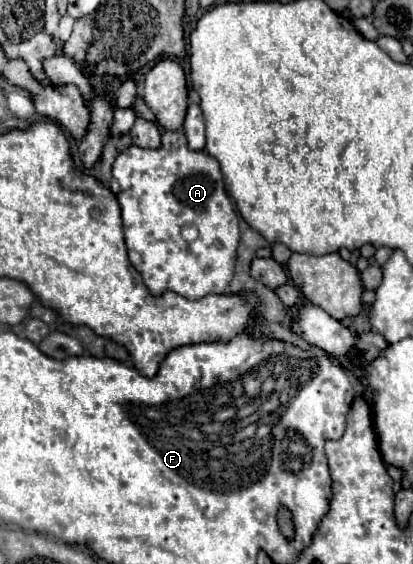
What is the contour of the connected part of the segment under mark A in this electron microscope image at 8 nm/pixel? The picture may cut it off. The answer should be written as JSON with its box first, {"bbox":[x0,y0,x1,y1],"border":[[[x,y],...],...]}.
{"bbox":[112,130,240,300],"border":[[[162,130],[162,146],[158,150],[144,150],[138,146],[130,146],[114,160],[112,172],[114,180],[120,184],[118,204],[122,212],[128,256],[132,266],[142,274],[150,294],[160,296],[170,290],[188,300],[198,300],[208,294],[226,294],[234,274],[240,234],[238,234],[238,216],[224,190],[220,164],[216,162],[216,158],[212,158],[208,152],[202,150],[200,152],[190,150],[182,130],[176,132]]]}

